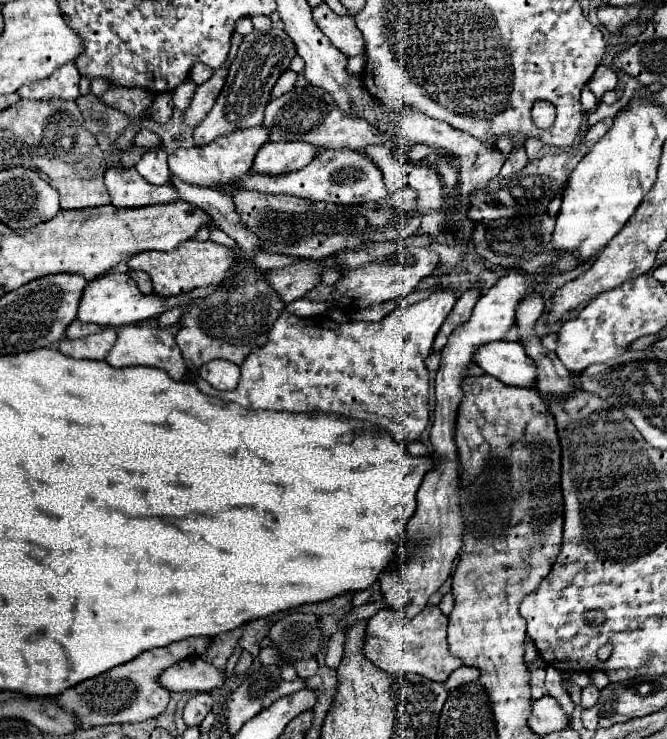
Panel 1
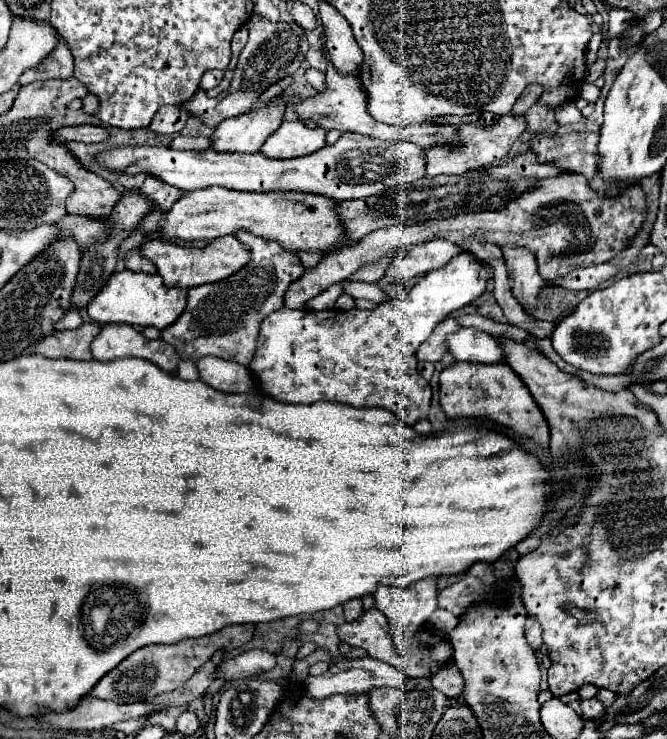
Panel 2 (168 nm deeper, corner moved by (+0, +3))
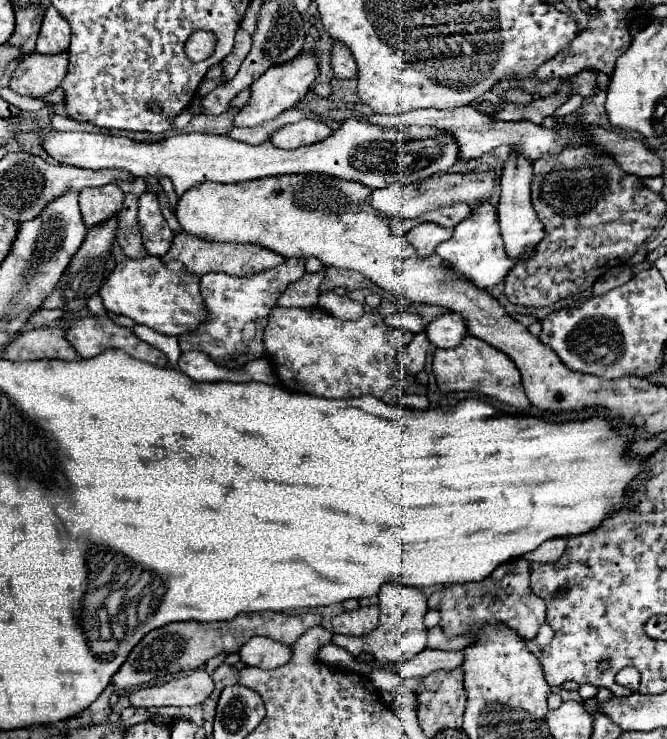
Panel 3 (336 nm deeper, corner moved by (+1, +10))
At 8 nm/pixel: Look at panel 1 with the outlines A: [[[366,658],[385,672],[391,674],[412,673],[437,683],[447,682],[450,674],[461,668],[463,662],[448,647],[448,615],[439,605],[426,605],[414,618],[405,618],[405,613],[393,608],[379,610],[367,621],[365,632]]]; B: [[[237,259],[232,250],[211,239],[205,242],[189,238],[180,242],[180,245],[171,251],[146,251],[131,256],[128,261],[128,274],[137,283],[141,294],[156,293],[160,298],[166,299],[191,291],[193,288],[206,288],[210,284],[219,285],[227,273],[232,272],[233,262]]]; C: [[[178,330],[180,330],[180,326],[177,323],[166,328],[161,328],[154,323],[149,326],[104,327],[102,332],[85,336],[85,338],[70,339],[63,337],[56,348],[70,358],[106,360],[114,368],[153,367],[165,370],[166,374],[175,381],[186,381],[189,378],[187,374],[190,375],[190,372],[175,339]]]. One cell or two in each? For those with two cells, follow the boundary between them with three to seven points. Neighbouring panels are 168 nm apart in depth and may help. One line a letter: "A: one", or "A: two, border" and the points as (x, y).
A: one
B: two, border (129, 270), (137, 269), (144, 271), (150, 279), (153, 292)
C: two, border (117, 328), (116, 340), (105, 359)

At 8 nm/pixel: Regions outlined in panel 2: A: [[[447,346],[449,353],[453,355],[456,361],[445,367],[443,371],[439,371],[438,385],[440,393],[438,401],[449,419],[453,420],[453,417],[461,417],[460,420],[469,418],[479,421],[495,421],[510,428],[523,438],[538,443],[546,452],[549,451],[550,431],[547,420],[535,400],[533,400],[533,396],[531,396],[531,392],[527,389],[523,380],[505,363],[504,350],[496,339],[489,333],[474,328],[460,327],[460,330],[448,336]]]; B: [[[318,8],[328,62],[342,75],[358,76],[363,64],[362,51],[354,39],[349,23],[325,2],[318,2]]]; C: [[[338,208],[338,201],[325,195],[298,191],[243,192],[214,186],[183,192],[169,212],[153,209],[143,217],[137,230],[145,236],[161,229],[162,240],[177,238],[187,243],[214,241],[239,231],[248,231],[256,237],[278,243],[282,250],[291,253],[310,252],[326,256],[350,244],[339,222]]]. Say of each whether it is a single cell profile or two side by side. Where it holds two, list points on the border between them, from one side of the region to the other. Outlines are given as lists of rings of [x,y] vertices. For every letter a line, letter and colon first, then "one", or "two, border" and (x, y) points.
A: two, border (456, 361), (480, 362), (504, 363)
B: one
C: one

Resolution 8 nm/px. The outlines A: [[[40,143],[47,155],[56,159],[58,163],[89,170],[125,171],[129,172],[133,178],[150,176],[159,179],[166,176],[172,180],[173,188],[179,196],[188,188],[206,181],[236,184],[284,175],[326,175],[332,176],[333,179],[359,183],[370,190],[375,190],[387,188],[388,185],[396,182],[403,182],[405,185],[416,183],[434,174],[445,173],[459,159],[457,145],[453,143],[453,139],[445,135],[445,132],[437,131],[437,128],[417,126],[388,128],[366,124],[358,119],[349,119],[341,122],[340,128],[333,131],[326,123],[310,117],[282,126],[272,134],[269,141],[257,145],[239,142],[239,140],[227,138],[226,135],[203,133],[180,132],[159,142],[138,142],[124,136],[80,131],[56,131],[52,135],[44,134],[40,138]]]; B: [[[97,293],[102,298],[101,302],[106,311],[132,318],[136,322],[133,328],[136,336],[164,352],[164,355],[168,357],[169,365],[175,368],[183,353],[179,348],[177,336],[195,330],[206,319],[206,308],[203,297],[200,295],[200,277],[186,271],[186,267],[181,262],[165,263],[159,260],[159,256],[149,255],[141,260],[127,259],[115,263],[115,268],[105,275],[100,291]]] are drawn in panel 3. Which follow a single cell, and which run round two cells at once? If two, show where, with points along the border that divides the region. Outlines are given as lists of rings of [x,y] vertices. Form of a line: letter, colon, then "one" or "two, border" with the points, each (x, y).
A: two, border (333, 132), (320, 141), (301, 145), (294, 149), (278, 148), (268, 141)
B: two, border (136, 324), (147, 325), (162, 333), (176, 336)

